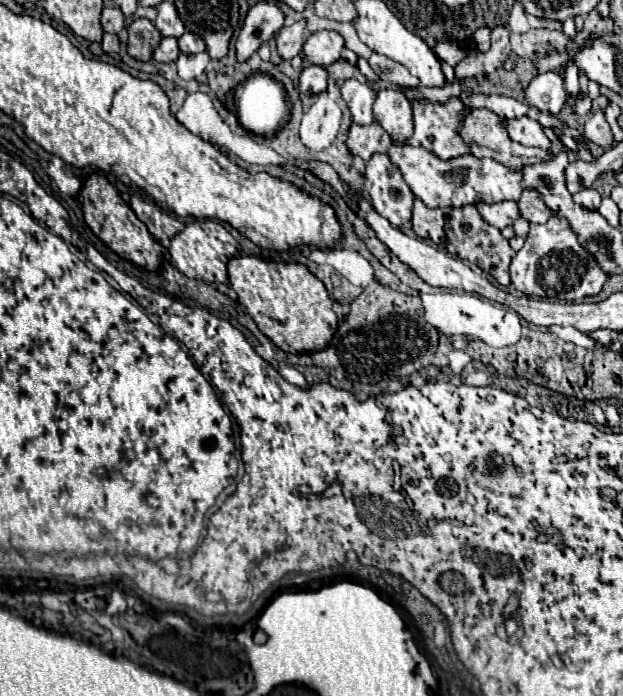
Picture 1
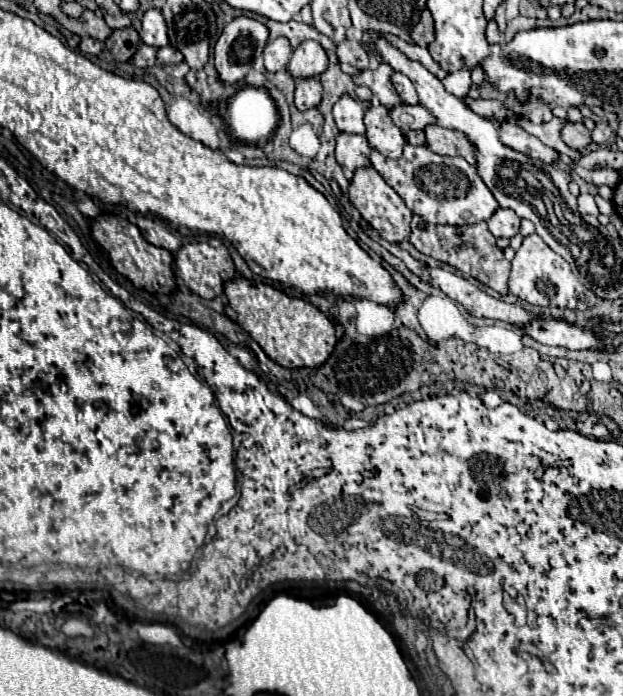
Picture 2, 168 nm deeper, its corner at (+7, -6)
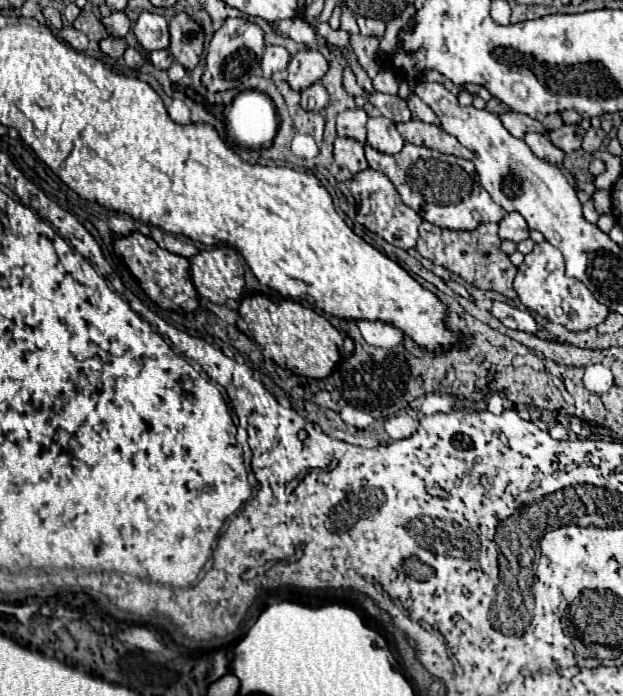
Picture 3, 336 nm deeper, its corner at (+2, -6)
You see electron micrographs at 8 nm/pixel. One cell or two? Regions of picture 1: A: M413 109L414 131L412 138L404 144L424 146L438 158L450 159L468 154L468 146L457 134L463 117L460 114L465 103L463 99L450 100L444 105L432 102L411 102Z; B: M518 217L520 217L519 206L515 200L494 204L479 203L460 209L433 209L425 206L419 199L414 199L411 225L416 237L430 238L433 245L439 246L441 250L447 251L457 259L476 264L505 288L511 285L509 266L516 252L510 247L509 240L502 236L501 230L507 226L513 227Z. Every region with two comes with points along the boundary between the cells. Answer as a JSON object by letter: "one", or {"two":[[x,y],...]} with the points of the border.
{"A":"one","B":{"two":[[476,205],[475,207],[478,212],[491,225],[500,230]]}}

